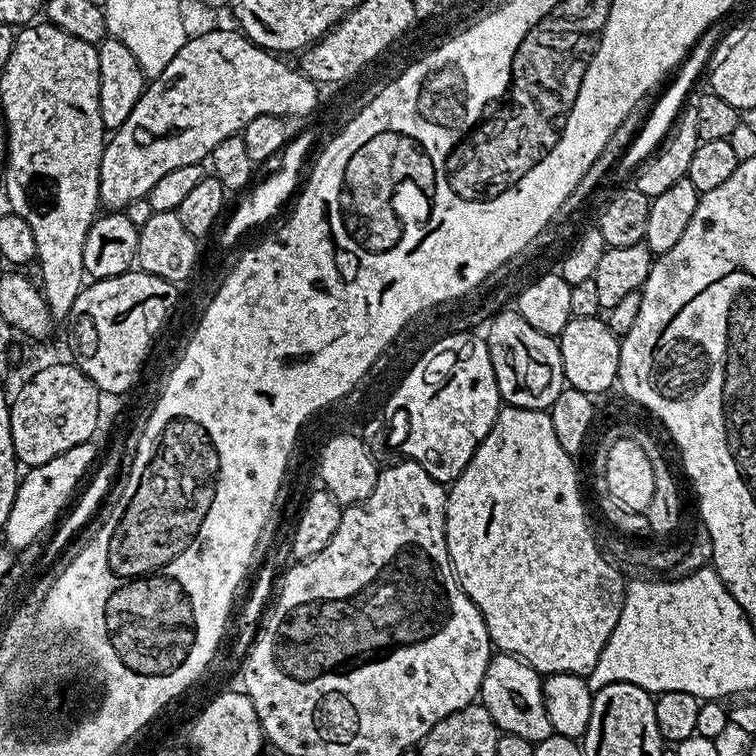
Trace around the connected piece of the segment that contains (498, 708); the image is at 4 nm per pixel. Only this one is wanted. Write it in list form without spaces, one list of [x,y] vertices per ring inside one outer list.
[[[493,655],[486,666],[478,700],[486,710],[490,710],[490,718],[494,718],[501,732],[518,734],[518,738],[526,738],[533,742],[545,740],[553,735],[552,723],[544,705],[541,673],[518,656]]]

